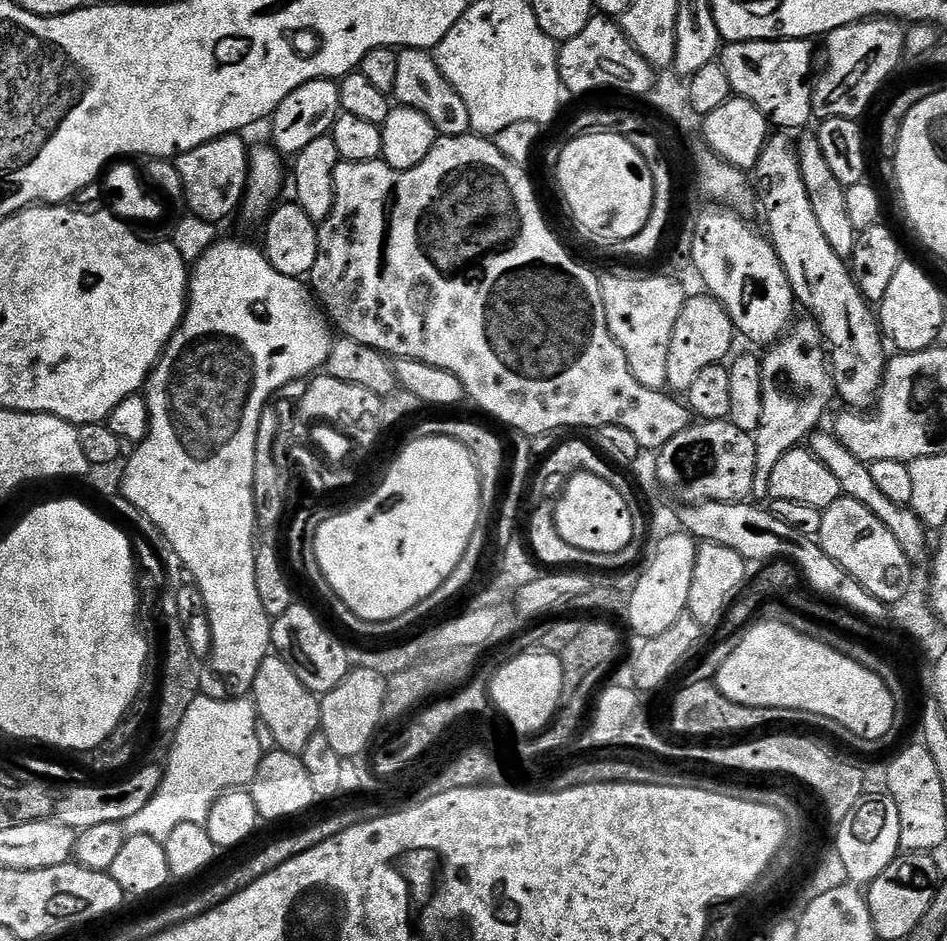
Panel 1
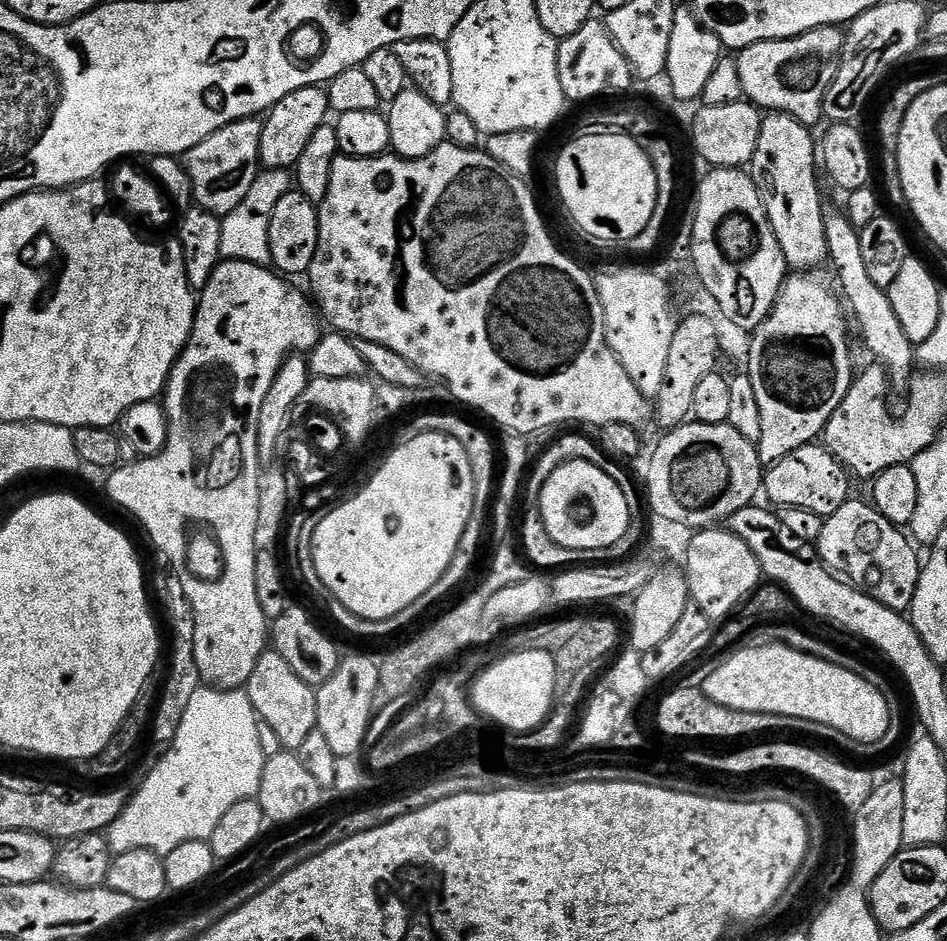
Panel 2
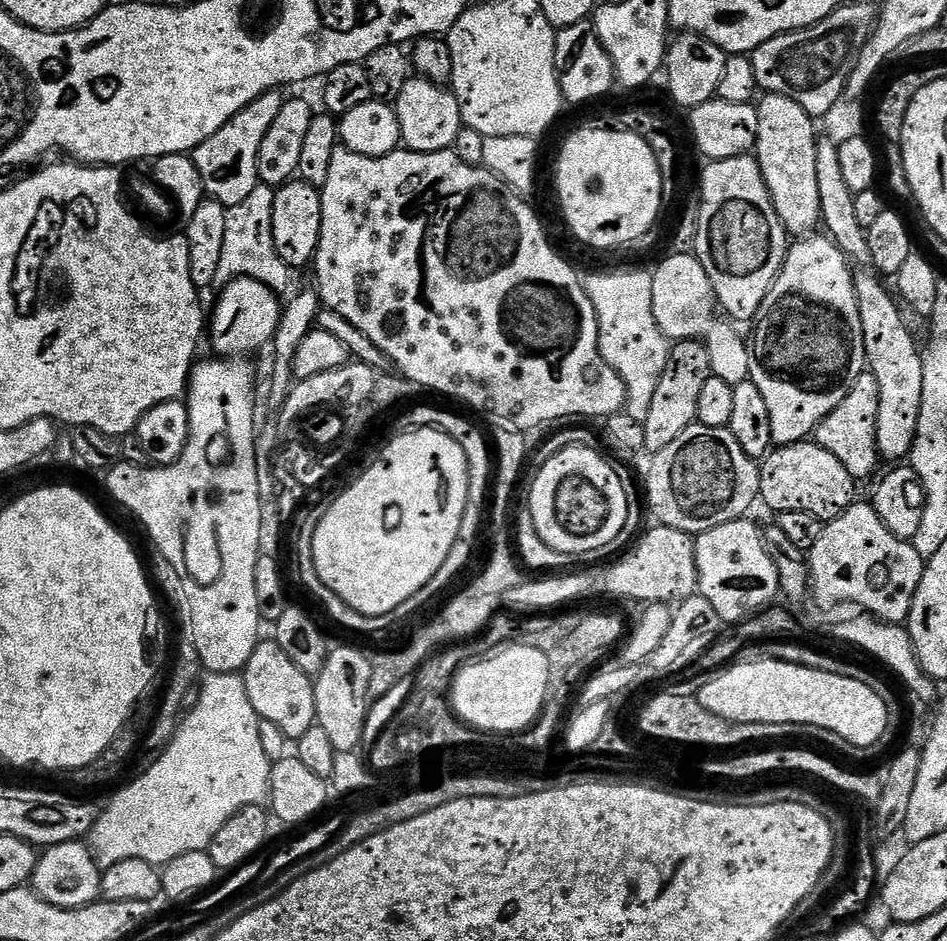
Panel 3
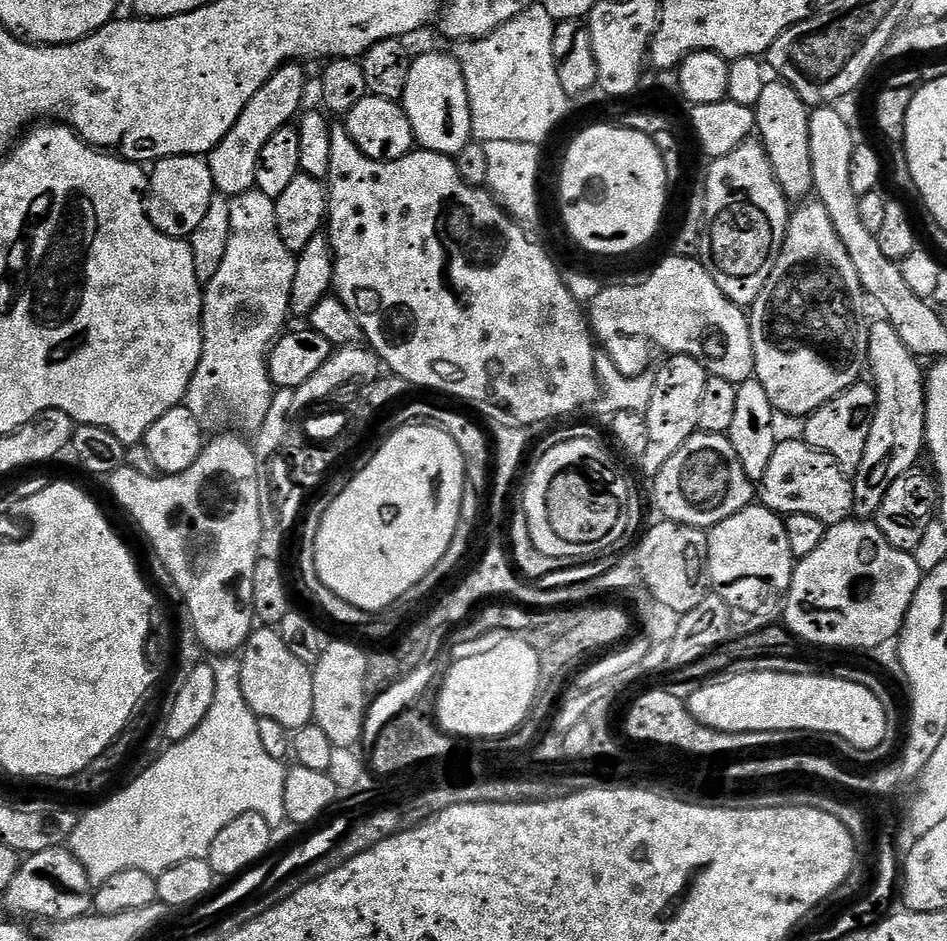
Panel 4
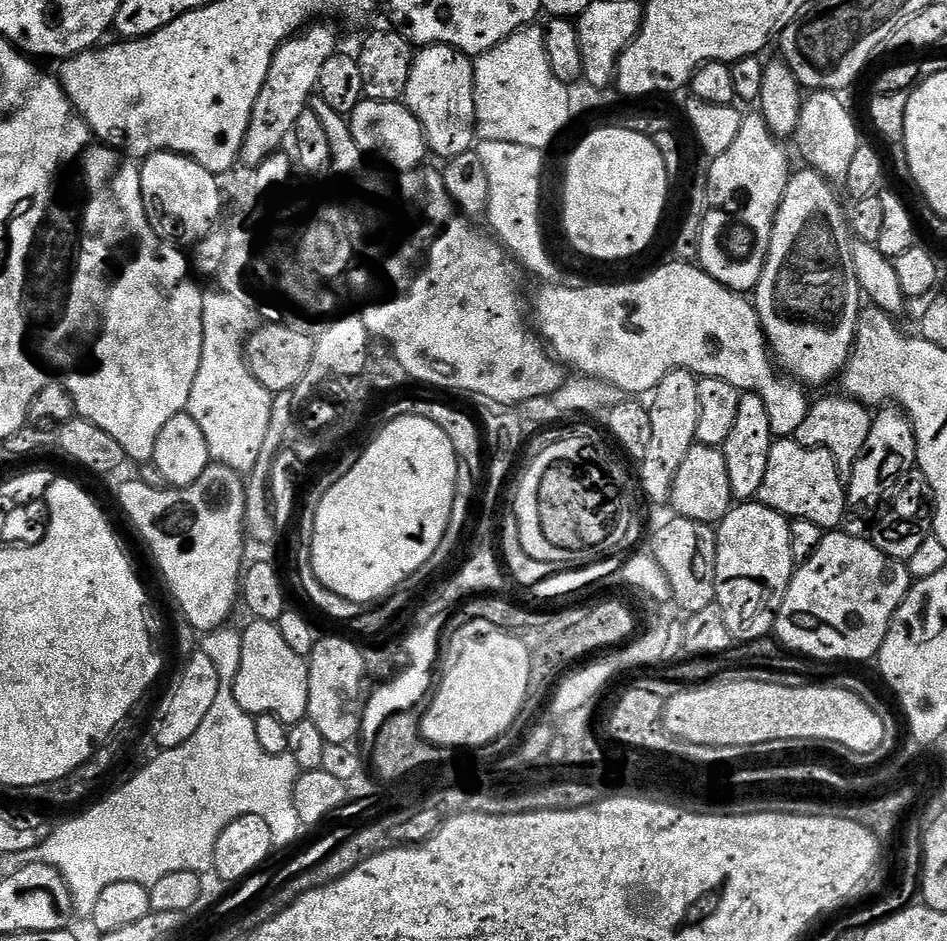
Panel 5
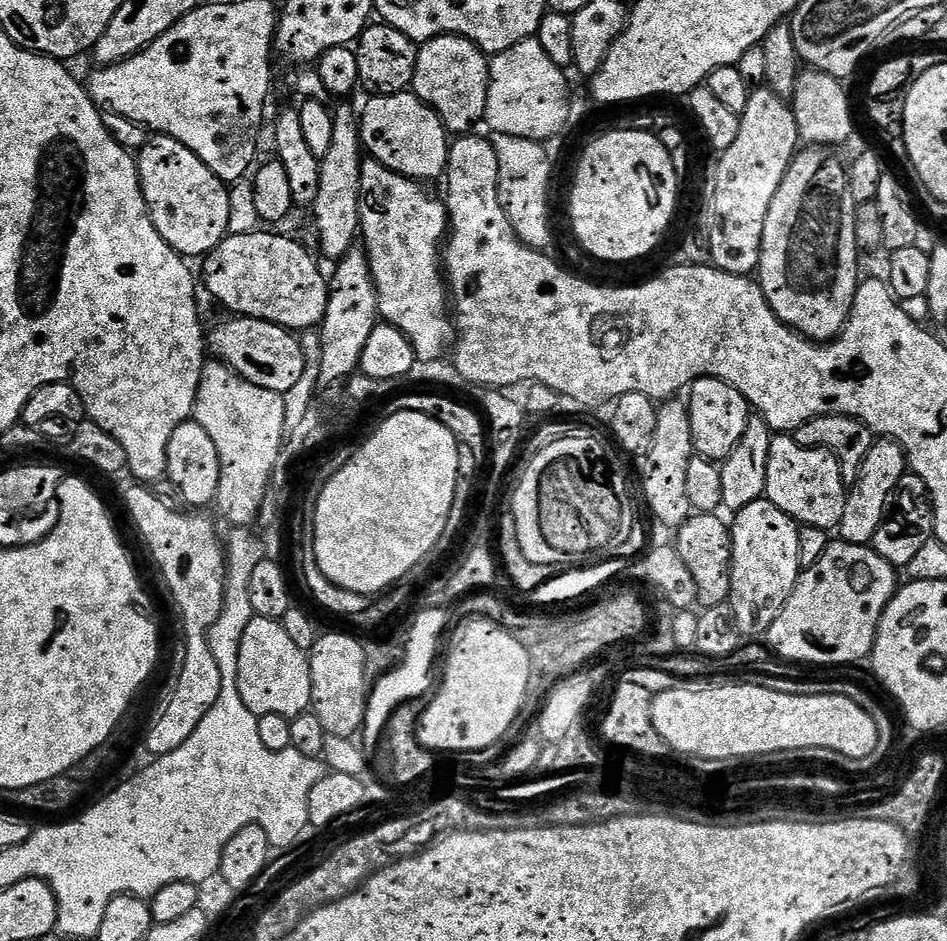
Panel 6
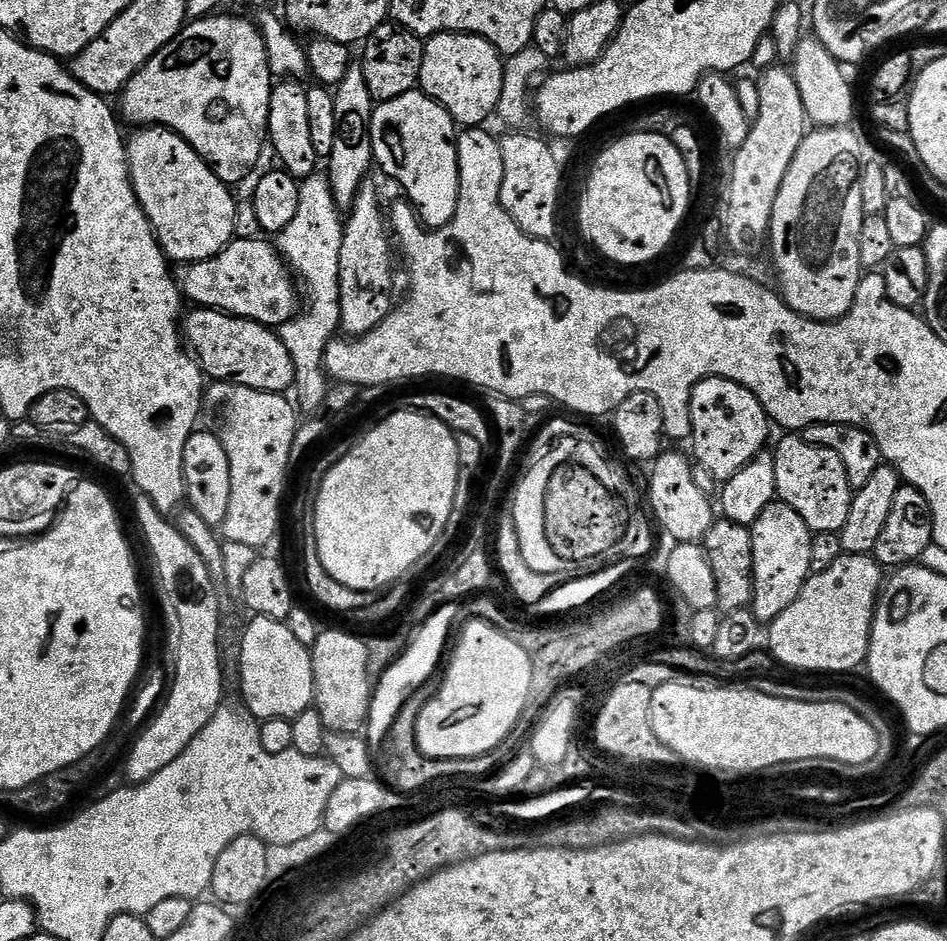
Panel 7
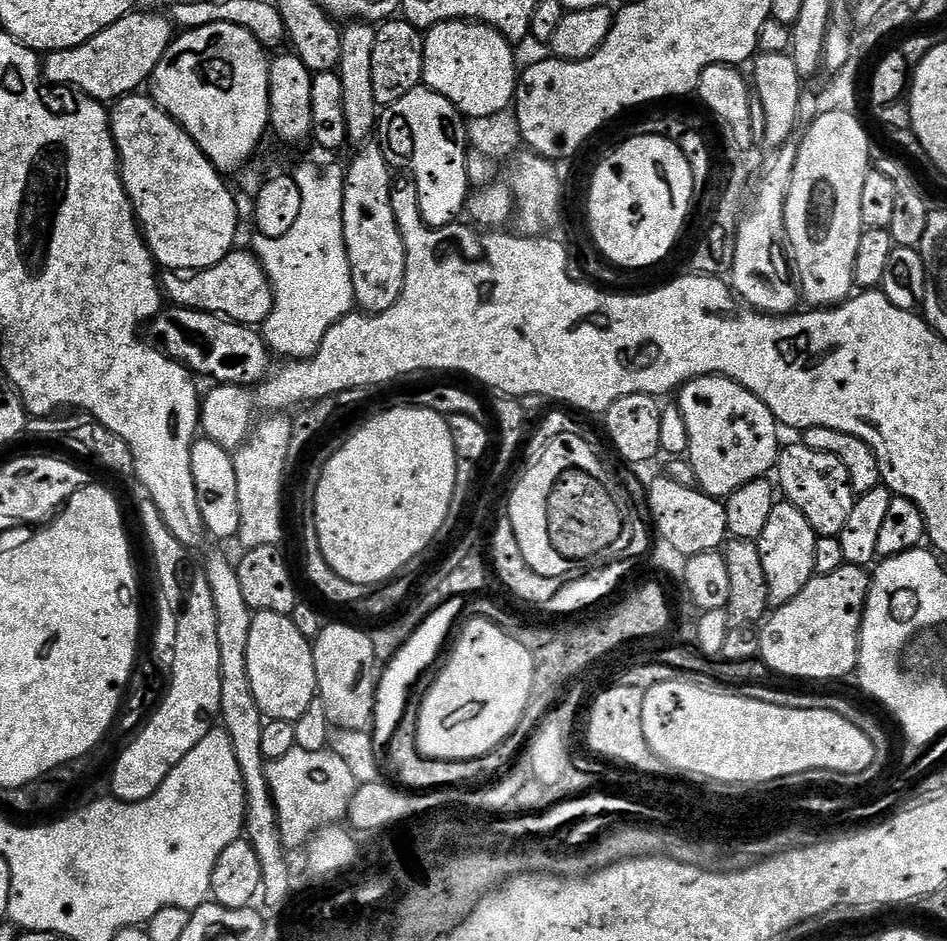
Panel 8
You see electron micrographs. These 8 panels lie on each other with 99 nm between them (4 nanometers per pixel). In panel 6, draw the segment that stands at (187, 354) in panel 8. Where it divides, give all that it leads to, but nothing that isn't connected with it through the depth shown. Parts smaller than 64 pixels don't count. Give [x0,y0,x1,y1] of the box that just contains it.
[211,316,304,394]

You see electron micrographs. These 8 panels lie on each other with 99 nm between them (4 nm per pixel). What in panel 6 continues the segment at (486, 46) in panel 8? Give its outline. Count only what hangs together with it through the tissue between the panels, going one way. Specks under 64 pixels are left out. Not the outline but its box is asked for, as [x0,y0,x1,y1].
[411,36,489,133]

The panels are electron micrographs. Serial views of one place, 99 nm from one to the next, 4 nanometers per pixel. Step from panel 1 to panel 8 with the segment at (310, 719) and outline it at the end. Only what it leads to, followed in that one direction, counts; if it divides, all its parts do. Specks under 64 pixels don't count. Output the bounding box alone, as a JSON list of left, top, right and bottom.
[246,612,317,722]

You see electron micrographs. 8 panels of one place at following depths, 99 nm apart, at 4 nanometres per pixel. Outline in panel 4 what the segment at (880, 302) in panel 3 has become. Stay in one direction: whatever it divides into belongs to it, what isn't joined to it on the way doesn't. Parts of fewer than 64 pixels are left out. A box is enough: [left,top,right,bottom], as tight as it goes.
[852,318,926,518]

